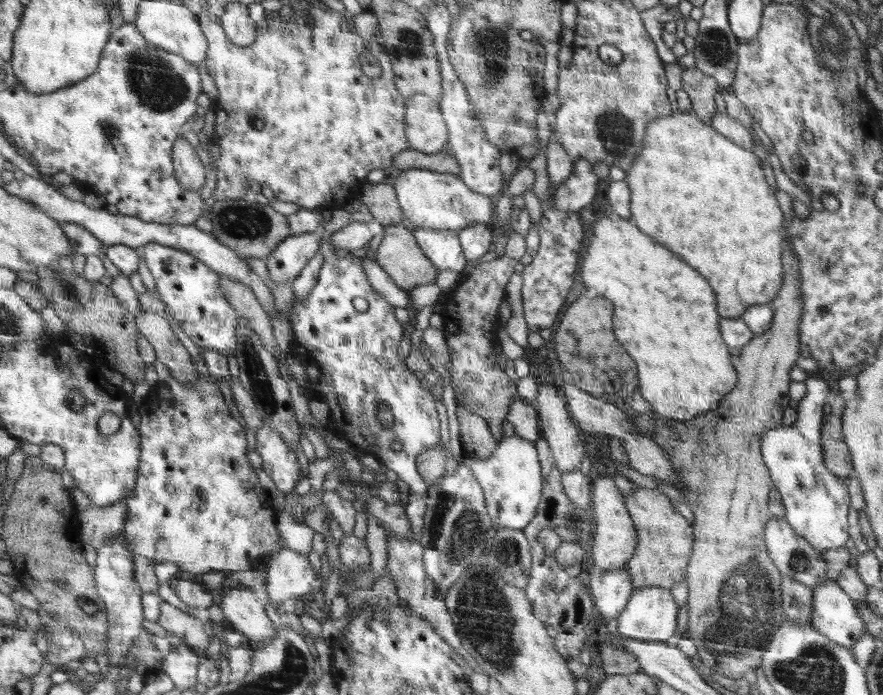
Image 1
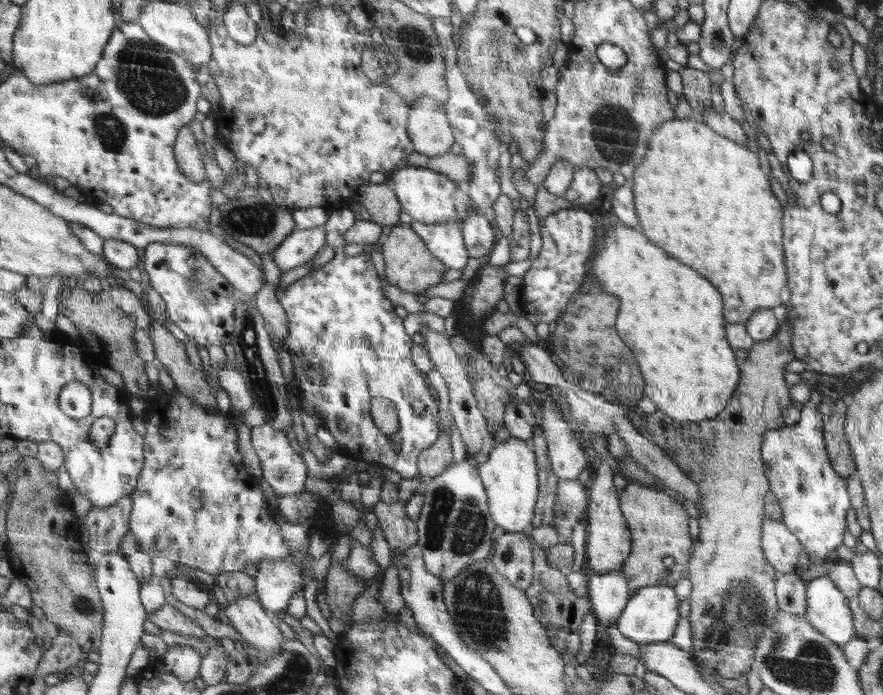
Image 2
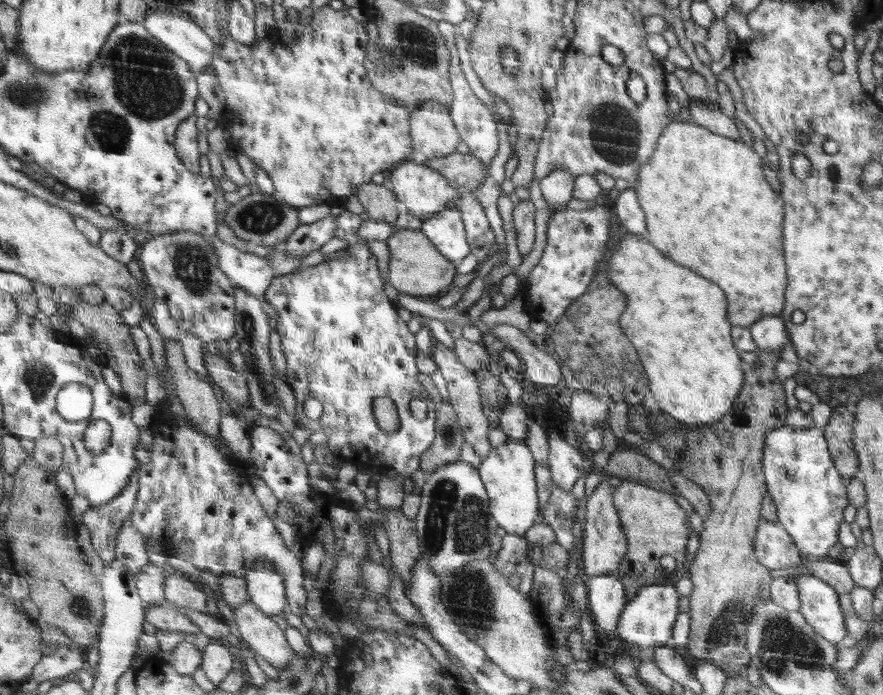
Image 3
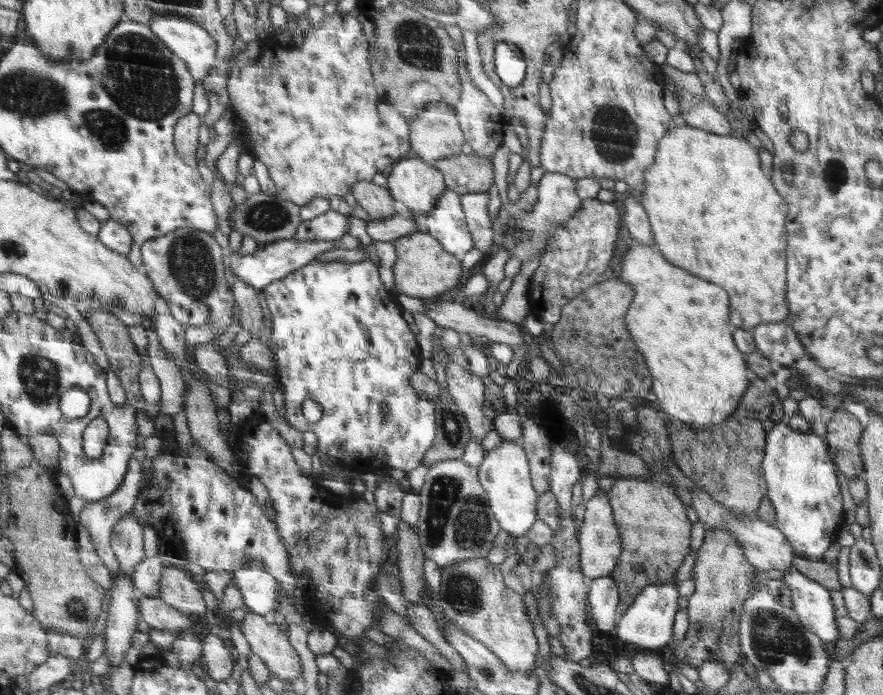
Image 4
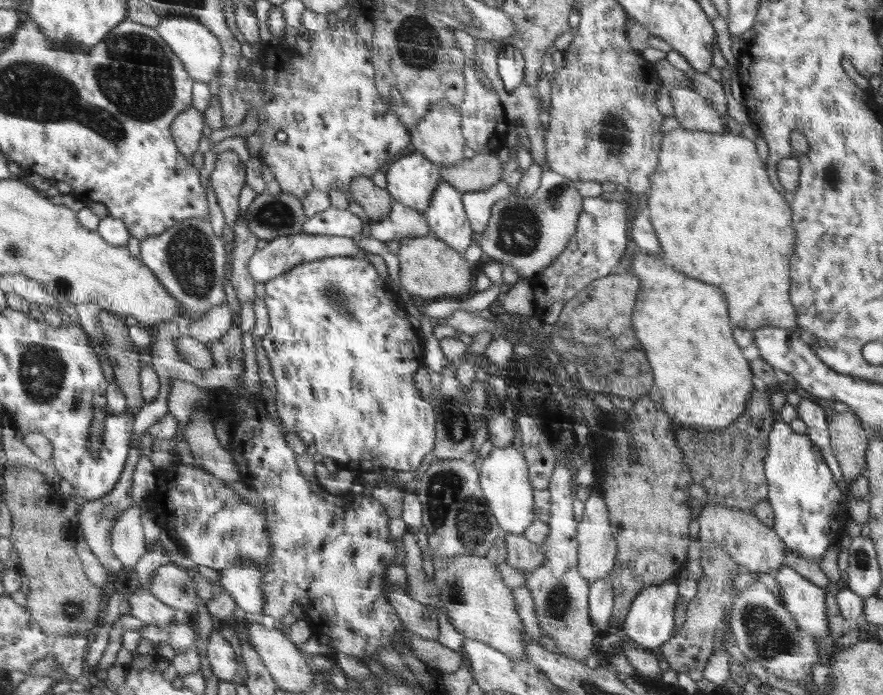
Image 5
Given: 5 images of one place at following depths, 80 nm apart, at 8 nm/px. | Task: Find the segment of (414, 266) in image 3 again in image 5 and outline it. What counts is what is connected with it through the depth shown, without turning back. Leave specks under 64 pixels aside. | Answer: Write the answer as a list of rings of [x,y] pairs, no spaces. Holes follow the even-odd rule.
[[[434,235],[406,237],[400,239],[399,279],[402,288],[412,296],[422,299],[435,299],[450,296],[453,299],[464,299],[472,290],[472,270],[466,260],[445,241]]]

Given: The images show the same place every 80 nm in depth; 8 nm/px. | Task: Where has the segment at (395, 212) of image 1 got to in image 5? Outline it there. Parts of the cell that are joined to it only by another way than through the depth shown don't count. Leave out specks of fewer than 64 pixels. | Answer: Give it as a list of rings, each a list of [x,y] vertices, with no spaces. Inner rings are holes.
[[[360,177],[349,184],[353,199],[362,206],[367,222],[384,220],[390,212],[392,198],[387,190],[372,184],[370,177]]]

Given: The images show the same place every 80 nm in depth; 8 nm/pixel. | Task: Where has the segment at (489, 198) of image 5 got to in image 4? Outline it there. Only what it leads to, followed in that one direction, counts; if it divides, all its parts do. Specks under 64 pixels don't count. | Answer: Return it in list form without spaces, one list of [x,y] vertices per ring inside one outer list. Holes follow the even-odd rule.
[[[464,193],[461,195],[465,220],[469,231],[473,235],[473,246],[485,254],[493,241],[491,218],[487,207],[486,193]]]

